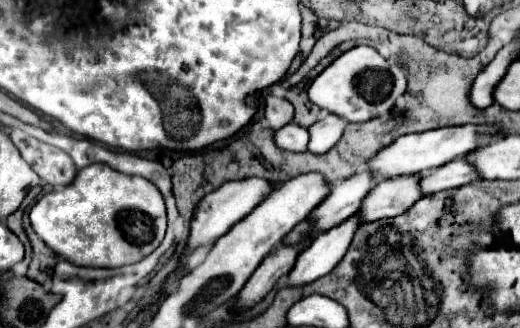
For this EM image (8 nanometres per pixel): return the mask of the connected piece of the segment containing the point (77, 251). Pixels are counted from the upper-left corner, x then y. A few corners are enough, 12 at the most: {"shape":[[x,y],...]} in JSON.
{"shape":[[90,164],[30,210],[72,264],[118,268],[158,248],[160,190]]}

